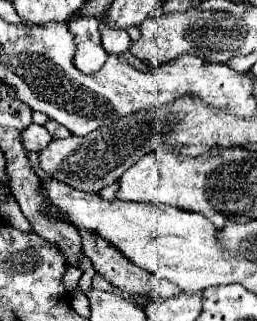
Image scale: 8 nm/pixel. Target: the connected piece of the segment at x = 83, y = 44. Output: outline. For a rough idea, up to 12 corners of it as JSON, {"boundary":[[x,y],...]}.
{"boundary":[[76,16],[68,28],[76,34],[74,64],[96,72],[106,62],[98,40],[98,20]]}

